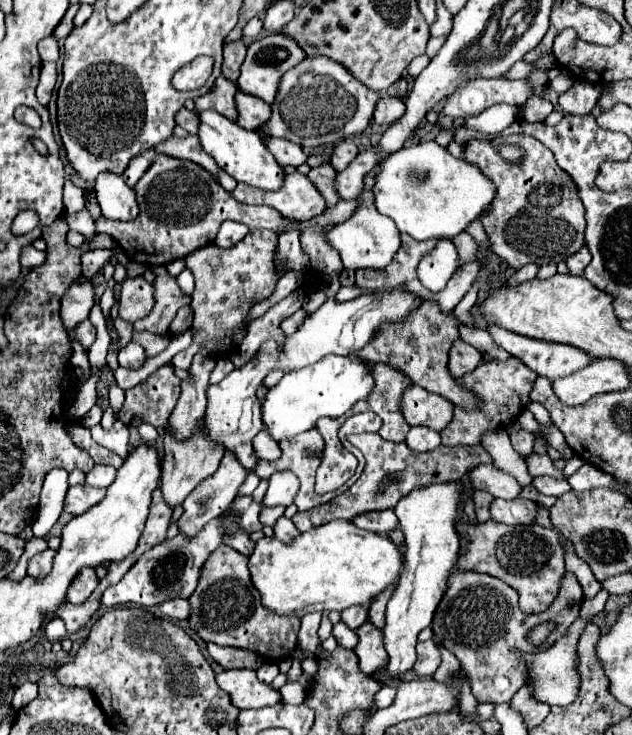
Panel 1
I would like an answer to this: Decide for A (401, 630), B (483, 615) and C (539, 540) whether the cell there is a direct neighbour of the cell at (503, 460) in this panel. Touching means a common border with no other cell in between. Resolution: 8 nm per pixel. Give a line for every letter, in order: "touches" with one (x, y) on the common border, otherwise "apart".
A: apart
B: apart
C: apart

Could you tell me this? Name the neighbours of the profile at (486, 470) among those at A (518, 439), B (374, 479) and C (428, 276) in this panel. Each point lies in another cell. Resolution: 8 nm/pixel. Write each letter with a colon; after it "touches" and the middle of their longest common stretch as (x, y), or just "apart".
A: apart
B: touches (477, 465)
C: apart

